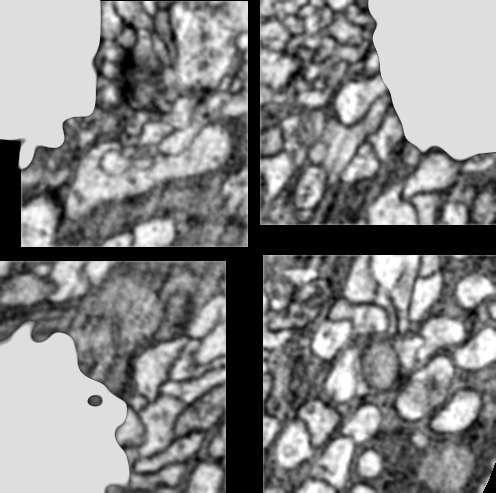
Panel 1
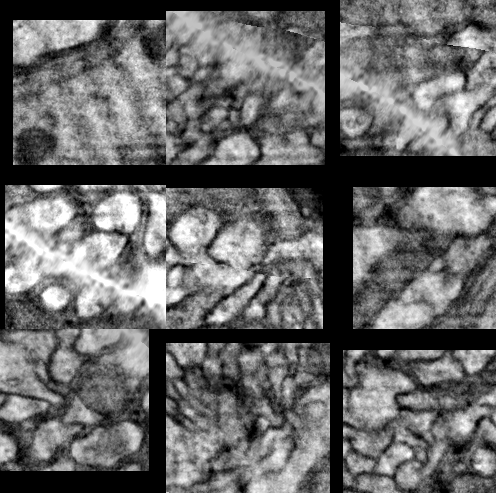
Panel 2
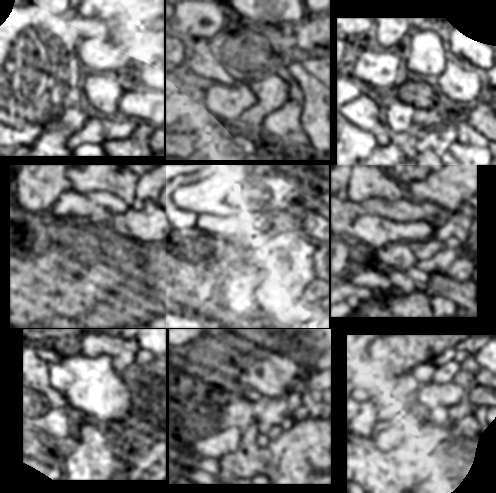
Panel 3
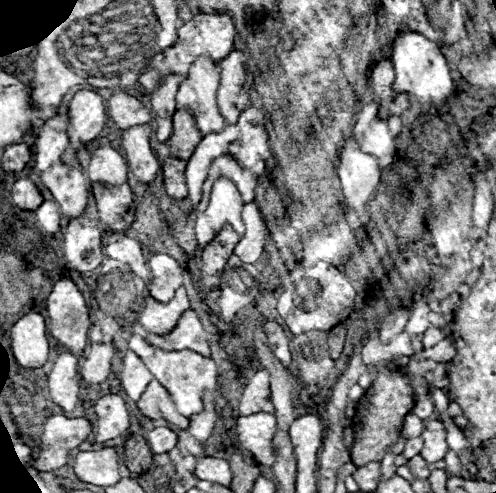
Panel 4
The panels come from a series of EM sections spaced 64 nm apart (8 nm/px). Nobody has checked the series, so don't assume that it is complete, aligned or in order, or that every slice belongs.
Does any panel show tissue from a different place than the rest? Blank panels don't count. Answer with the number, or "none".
none

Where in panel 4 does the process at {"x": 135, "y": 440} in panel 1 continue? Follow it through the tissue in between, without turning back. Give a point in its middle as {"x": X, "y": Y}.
{"x": 236, "y": 81}

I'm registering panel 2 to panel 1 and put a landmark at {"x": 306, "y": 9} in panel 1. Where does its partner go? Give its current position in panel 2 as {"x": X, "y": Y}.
{"x": 168, "y": 72}

